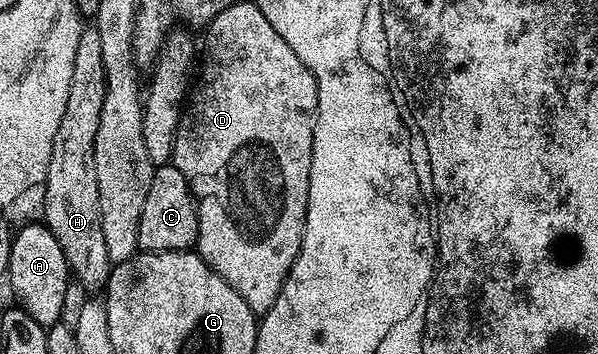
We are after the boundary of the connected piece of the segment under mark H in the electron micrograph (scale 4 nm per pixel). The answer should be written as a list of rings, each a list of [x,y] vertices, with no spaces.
[[[90,24],[83,29],[80,44],[76,44],[76,61],[72,63],[72,85],[68,87],[68,108],[64,108],[60,128],[56,128],[56,140],[52,144],[52,156],[44,183],[44,191],[46,190],[44,224],[52,232],[52,236],[60,240],[60,248],[64,248],[66,263],[69,264],[73,277],[90,292],[98,292],[105,287],[112,269],[108,247],[104,245],[104,228],[100,224],[100,192],[96,188],[96,160],[94,159],[96,128],[100,128],[100,108],[104,108],[105,95],[106,69],[104,52],[100,44],[100,32],[97,25]]]

